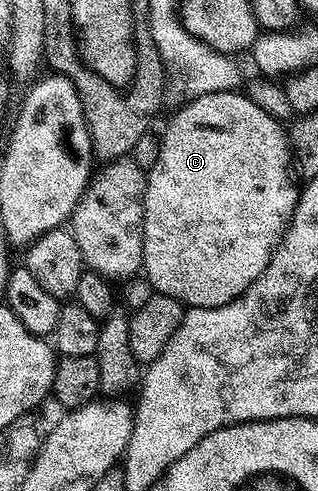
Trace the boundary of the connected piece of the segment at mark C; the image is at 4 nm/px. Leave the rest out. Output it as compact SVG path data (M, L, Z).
M241 91L232 92L204 92L195 95L175 114L166 128L166 133L160 136L160 158L156 158L156 166L148 170L146 177L146 193L144 194L144 218L142 219L142 268L144 276L150 279L155 293L171 296L181 300L183 305L190 308L215 308L232 302L268 266L272 254L278 249L282 236L290 226L290 219L298 205L300 195L299 185L294 185L290 177L292 168L292 145L288 139L288 132L283 121L270 116L260 106L250 101Z

